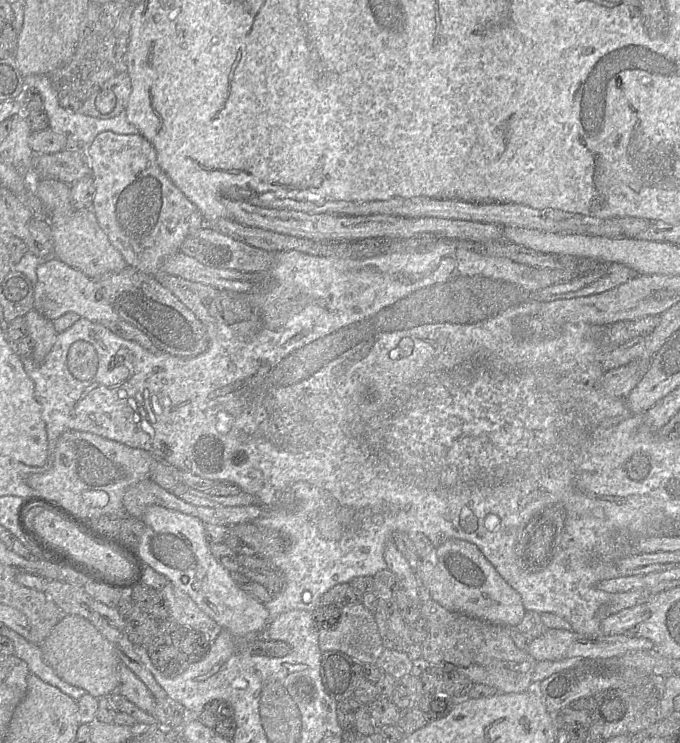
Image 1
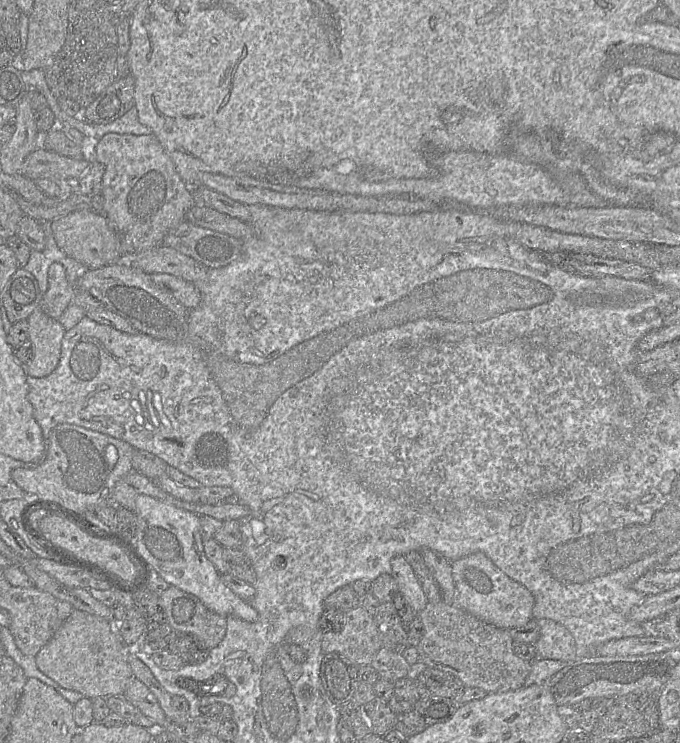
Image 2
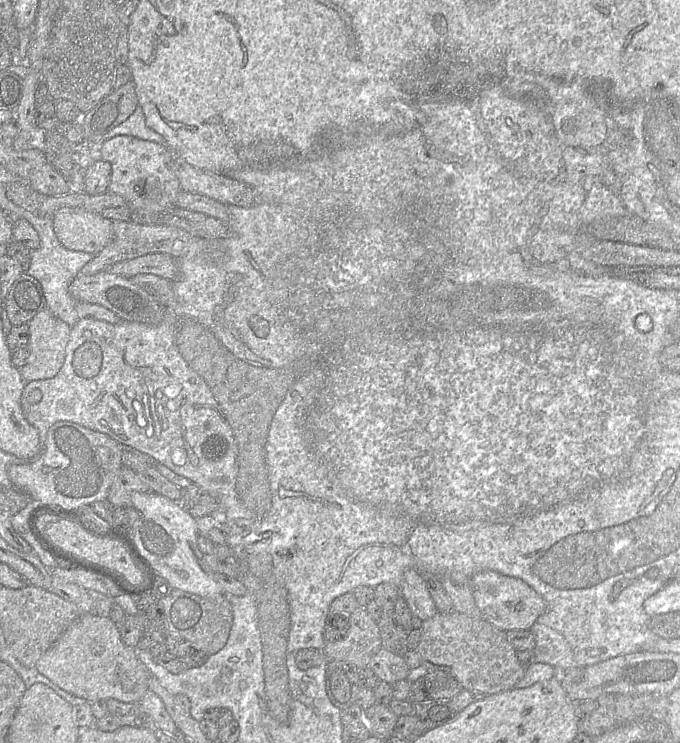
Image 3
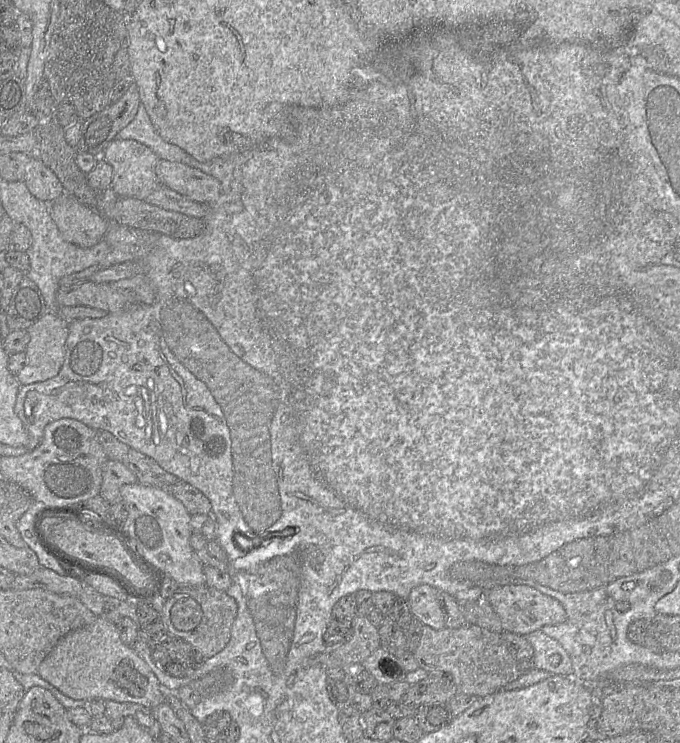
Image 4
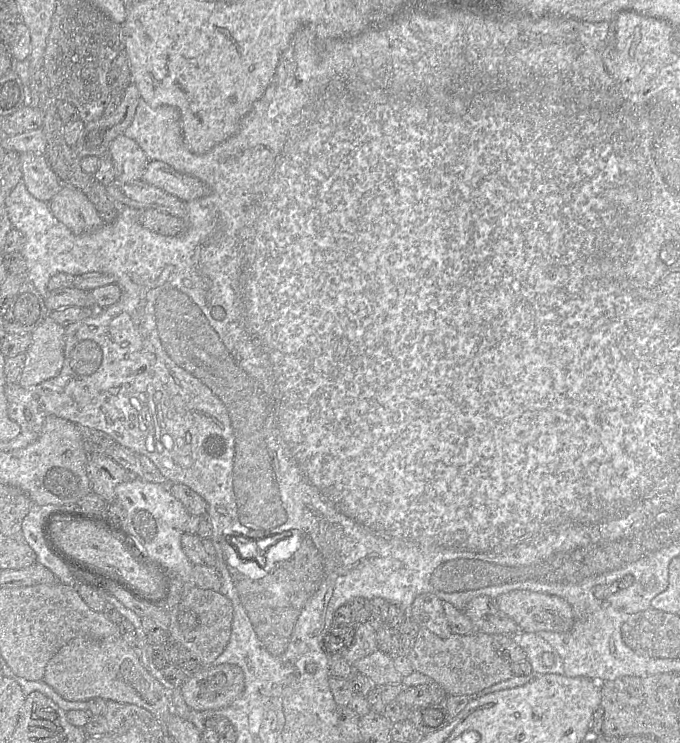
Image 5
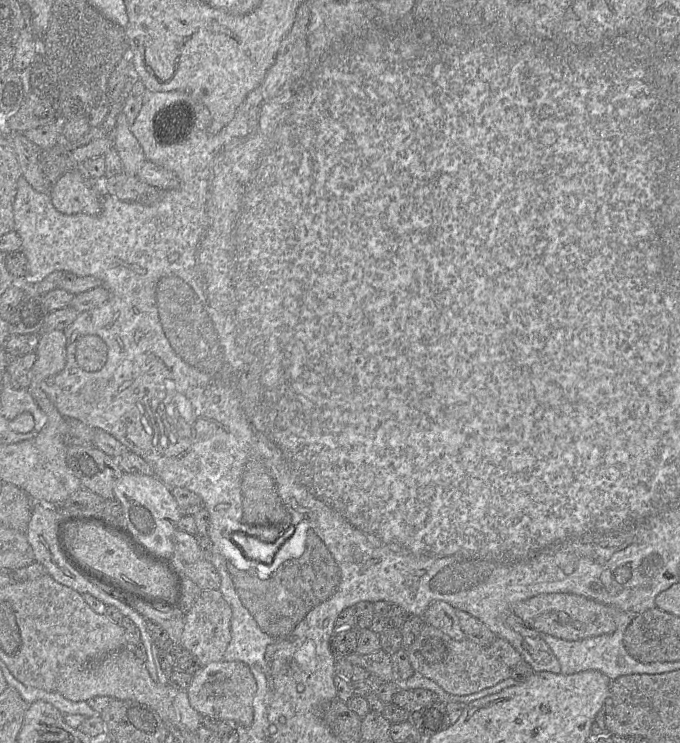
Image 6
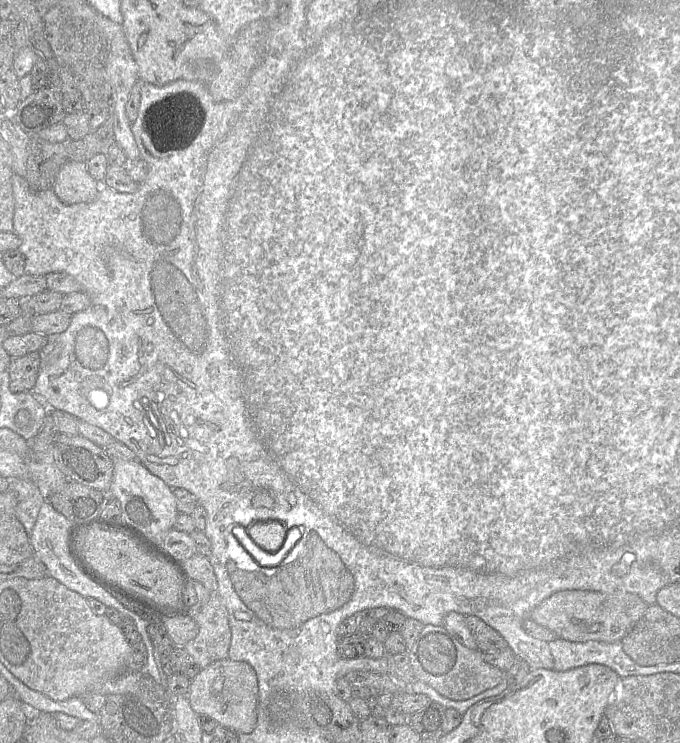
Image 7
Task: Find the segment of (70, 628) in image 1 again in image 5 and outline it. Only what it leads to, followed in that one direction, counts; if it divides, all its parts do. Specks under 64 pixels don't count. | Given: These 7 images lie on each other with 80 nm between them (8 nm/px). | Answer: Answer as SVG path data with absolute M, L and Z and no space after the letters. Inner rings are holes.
M120 633L107 638L77 637L70 640L47 663L43 681L68 701L101 697L140 706L150 711L164 727L173 713L170 691L147 671Z

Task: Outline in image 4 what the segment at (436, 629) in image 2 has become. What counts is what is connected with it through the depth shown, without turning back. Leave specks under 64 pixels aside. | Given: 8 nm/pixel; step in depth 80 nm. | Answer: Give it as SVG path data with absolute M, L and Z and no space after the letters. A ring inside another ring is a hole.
M472 624L456 629L445 627L441 630L424 625L419 645L413 654L419 667L429 674L450 676L458 693L484 697L520 676L517 661L502 641L501 634Z

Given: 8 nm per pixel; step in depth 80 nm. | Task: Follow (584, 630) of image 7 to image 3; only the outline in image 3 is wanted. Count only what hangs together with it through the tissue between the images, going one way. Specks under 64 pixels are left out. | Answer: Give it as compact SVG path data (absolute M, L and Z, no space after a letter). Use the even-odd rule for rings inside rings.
M484 570L470 577L470 585L482 618L504 632L531 629L546 609L543 598L519 578Z

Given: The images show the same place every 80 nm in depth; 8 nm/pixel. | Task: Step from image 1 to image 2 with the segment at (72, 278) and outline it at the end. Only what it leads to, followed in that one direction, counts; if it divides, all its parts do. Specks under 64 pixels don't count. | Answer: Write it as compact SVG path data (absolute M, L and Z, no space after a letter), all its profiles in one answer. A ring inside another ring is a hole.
M54 263L48 269L48 289L42 296L40 309L53 319L59 319L71 304L81 306L86 312L104 305L78 285L72 285L66 278L61 264Z

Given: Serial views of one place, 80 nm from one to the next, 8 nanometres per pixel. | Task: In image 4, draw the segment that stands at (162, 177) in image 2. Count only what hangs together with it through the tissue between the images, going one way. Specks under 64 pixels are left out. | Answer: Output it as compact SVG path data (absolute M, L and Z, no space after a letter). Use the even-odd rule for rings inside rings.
M114 139L101 158L113 167L110 189L120 197L144 200L163 186L156 174L160 158L136 140Z

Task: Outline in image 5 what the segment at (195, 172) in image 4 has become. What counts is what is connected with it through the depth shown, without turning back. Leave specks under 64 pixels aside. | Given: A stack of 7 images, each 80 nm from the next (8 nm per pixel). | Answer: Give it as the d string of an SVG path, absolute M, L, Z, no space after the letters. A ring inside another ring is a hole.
M149 161L142 181L189 202L208 195L207 186L196 177L181 173L162 161Z

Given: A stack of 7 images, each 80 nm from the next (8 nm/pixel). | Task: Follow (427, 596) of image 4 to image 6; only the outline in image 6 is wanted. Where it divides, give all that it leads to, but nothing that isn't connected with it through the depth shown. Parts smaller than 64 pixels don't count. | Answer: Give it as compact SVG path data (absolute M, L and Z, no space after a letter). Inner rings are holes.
M434 601L422 615L425 624L431 625L452 639L461 641L465 638L459 619L456 615L456 608L445 601Z

